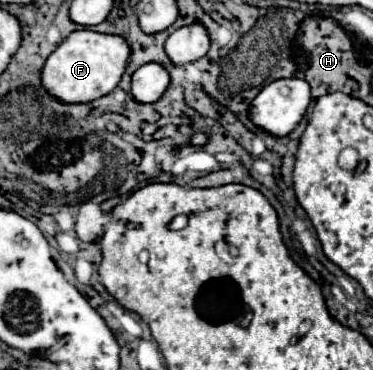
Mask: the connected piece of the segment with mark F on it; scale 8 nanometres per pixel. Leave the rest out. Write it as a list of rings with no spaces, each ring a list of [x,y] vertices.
[[[76,30],[46,60],[42,70],[42,82],[44,88],[62,102],[92,102],[100,96],[110,94],[118,86],[122,74],[126,72],[128,58],[130,44],[124,36],[100,34],[94,30]]]

